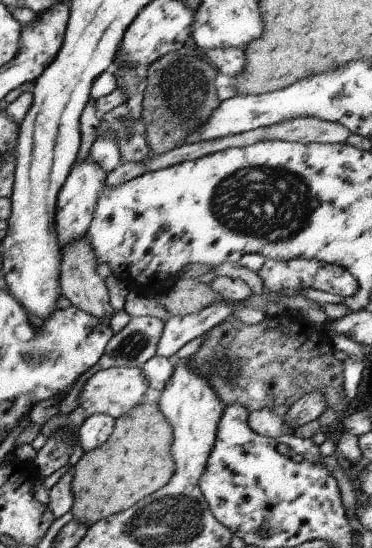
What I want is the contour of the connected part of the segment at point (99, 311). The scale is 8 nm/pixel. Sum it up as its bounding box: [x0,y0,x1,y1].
[60,237,116,324]

